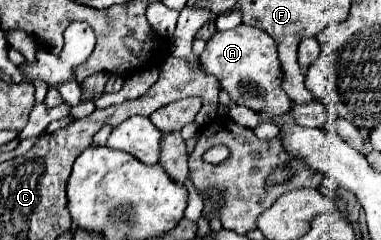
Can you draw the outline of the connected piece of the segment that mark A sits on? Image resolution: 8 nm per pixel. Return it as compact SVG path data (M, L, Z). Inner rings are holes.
M241 24L227 32L215 32L201 54L201 70L219 80L229 94L231 104L247 106L259 114L283 114L291 106L289 96L281 90L281 64L277 60L277 46L273 38L253 26Z

